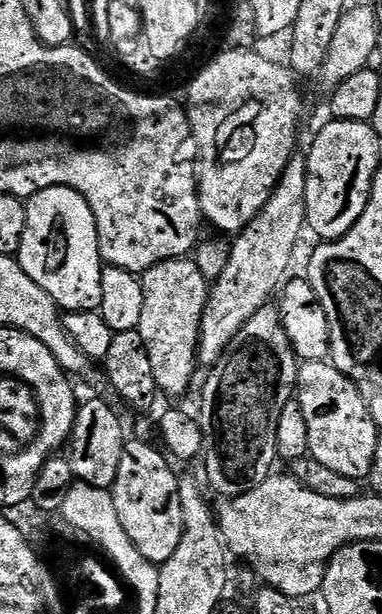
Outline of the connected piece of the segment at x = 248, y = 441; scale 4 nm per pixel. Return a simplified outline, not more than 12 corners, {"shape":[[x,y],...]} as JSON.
{"shape":[[278,307],[245,322],[204,384],[219,498],[276,471],[300,367]]}

